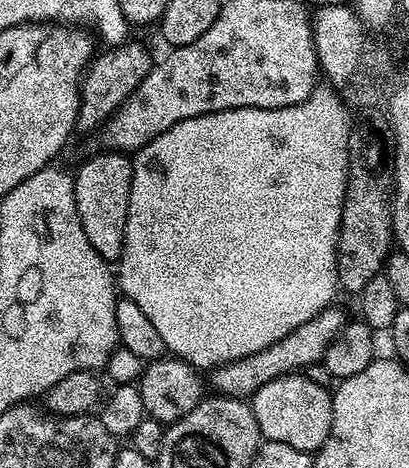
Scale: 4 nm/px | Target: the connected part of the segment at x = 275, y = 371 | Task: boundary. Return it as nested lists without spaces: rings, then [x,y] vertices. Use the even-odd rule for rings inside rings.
[[[330,304],[325,309],[320,310],[311,320],[299,324],[283,340],[279,340],[274,346],[269,346],[263,352],[255,352],[246,358],[240,358],[234,362],[223,362],[220,366],[212,367],[210,378],[207,378],[208,385],[213,386],[218,395],[227,398],[239,398],[242,400],[252,399],[263,384],[275,380],[284,374],[291,374],[300,371],[306,366],[316,366],[324,359],[327,348],[331,340],[343,327],[345,327],[347,315],[337,307],[337,304]],[[213,385],[213,386],[212,386]]]

